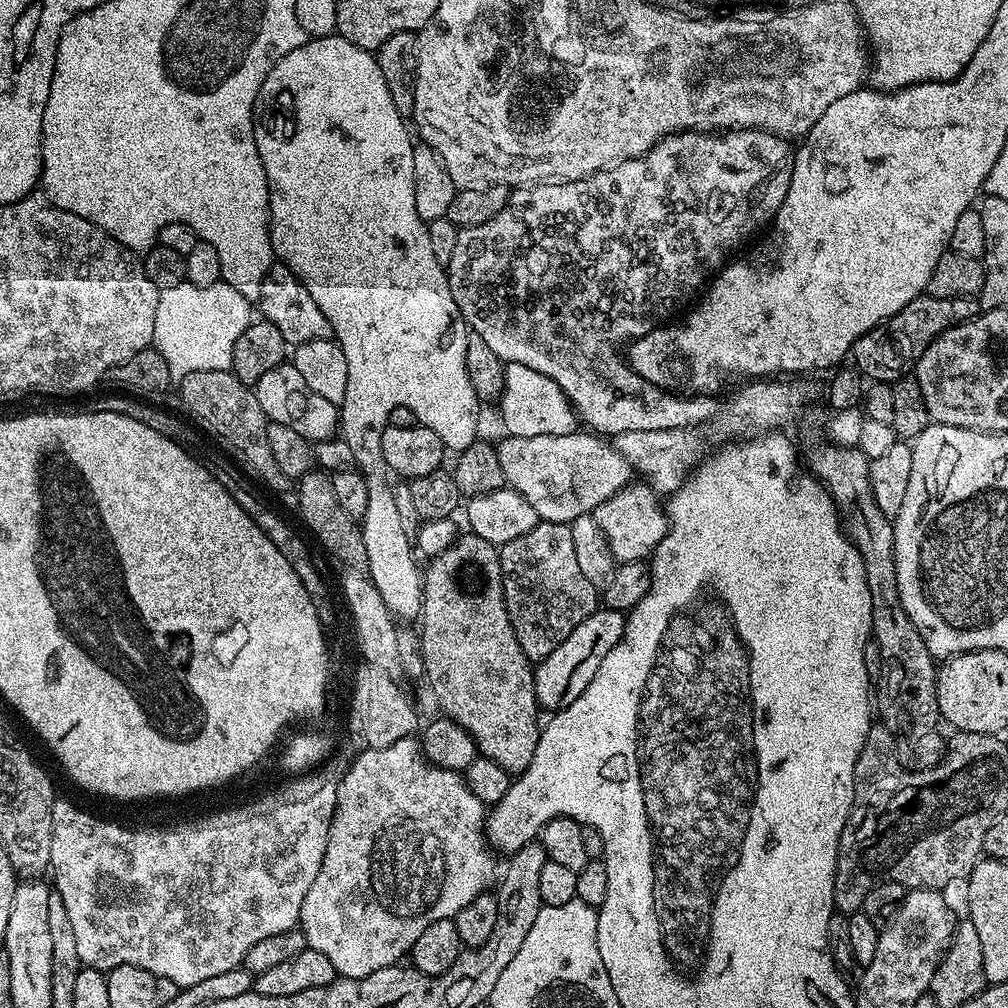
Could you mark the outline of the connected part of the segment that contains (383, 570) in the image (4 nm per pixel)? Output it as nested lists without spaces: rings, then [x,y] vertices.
[[[376,486],[369,487],[366,514],[360,533],[366,546],[368,563],[366,575],[378,590],[384,605],[388,607],[393,617],[401,621],[408,620],[411,616],[419,617],[422,612],[422,572],[419,567],[416,569],[417,553],[406,530],[402,530],[402,517],[396,509],[395,499],[384,500],[383,494],[376,489]]]

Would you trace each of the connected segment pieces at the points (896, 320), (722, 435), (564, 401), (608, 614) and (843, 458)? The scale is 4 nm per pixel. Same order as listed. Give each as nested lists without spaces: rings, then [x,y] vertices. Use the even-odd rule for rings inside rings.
[[[921,294],[914,298],[898,314],[894,314],[878,327],[870,329],[852,348],[850,360],[861,377],[872,382],[895,382],[901,376],[911,373],[917,358],[947,328],[955,324],[964,324],[979,316],[982,309],[979,299],[963,296],[962,298],[934,298]]]
[[[784,378],[753,379],[751,382],[745,383],[748,385],[746,385],[745,388],[740,389],[736,394],[736,397],[734,397],[733,400],[729,402],[729,404],[725,403],[723,407],[721,407],[720,411],[717,412],[716,415],[713,416],[711,420],[699,426],[693,426],[691,428],[675,428],[674,430],[630,430],[626,434],[618,434],[617,436],[615,436],[614,447],[616,447],[616,449],[618,449],[620,453],[622,453],[629,460],[629,462],[632,463],[633,469],[635,469],[635,471],[639,473],[639,475],[641,472],[641,474],[645,476],[645,477],[644,476],[641,476],[641,477],[643,477],[648,487],[651,488],[653,492],[657,494],[674,493],[677,491],[677,489],[679,489],[682,485],[684,485],[685,480],[687,480],[688,477],[692,475],[694,469],[697,466],[704,463],[706,457],[709,455],[710,449],[713,446],[724,446],[724,445],[727,445],[729,442],[739,441],[741,438],[751,438],[754,436],[762,436],[766,432],[774,432],[777,430],[787,429],[786,427],[787,424],[790,423],[791,420],[794,419],[796,415],[797,415],[796,416],[796,419],[797,419],[797,417],[799,417],[801,413],[803,413],[805,409],[807,409],[809,405],[813,403],[811,390],[808,385],[802,384],[800,381],[798,381],[801,379],[798,379],[798,378],[789,379],[789,380],[792,380],[789,382],[789,384],[787,384],[787,382],[784,380],[787,380],[787,379],[784,379]]]
[[[504,365],[504,393],[500,395],[498,409],[504,432],[510,436],[537,436],[538,434],[570,434],[577,431],[578,417],[573,401],[546,374],[530,370],[530,366]]]
[[[597,607],[595,612],[578,622],[578,626],[574,626],[566,642],[559,644],[545,660],[535,665],[534,690],[537,705],[541,709],[559,710],[570,706],[570,702],[574,702],[574,698],[578,698],[582,690],[590,686],[594,674],[598,674],[598,666],[602,666],[602,661],[606,659],[606,654],[610,654],[610,650],[618,646],[624,633],[625,619],[625,613],[613,608]]]
[[[827,446],[812,460],[811,471],[817,480],[824,485],[830,499],[836,503],[842,517],[842,527],[852,544],[862,554],[862,562],[866,570],[866,586],[870,586],[870,610],[872,611],[872,635],[871,639],[878,642],[878,650],[882,654],[882,674],[874,688],[874,708],[884,719],[888,728],[893,728],[893,733],[905,732],[931,732],[937,727],[941,719],[938,710],[938,698],[936,697],[936,674],[938,664],[926,650],[926,642],[922,642],[922,634],[910,622],[910,614],[902,607],[902,598],[898,598],[898,576],[894,570],[894,530],[889,513],[880,504],[872,491],[872,483],[868,474],[869,460],[866,454],[858,447],[842,448],[839,446]]]

